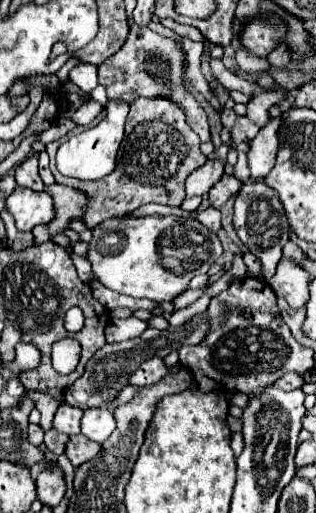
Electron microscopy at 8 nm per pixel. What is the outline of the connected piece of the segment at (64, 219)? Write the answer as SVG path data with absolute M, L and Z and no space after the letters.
M54 183L48 187L48 195L54 199L56 215L52 223L42 225L38 231L34 231L34 243L50 241L54 235L70 229L70 223L74 219L82 219L82 215L86 215L86 195L82 195L82 191L76 187Z

